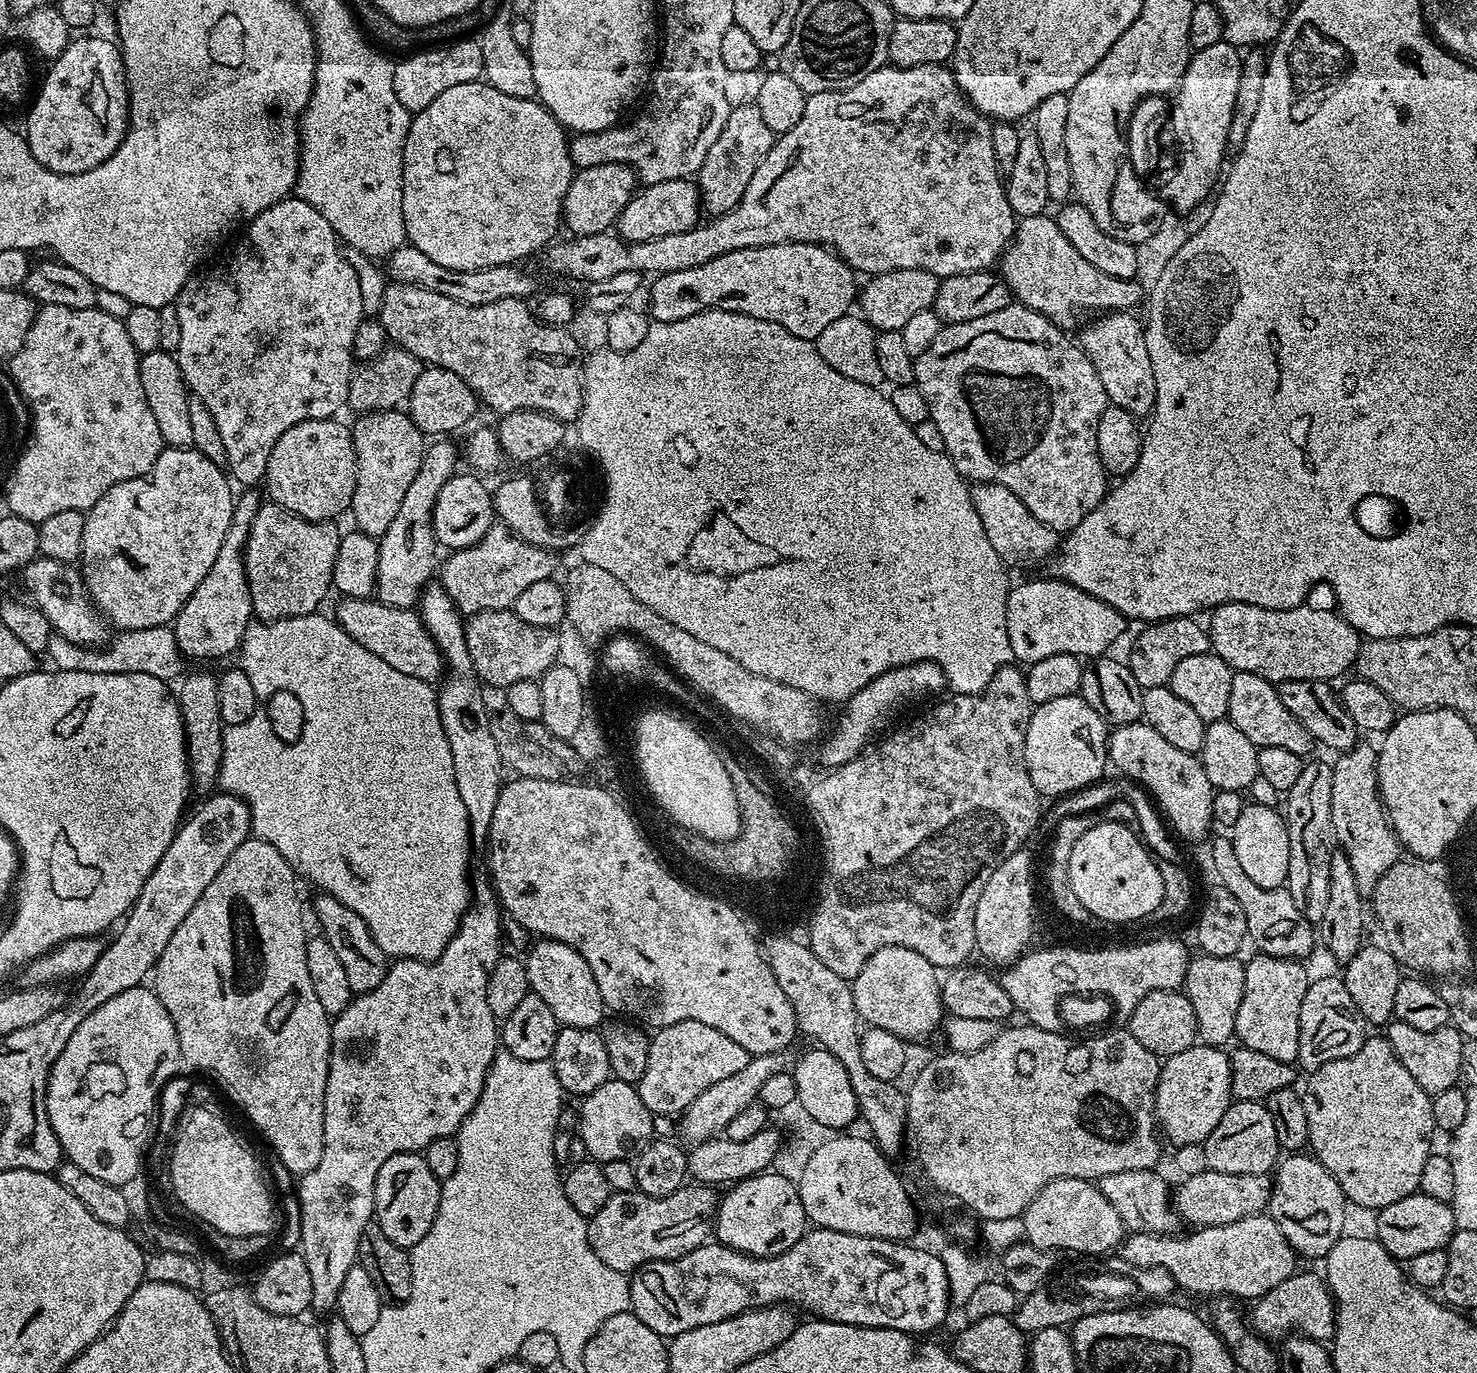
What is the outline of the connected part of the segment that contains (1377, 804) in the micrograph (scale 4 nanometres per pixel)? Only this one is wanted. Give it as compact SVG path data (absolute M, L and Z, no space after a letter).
M1364 742L1357 743L1349 752L1339 753L1332 764L1330 786L1330 818L1334 840L1339 851L1350 858L1350 868L1358 878L1358 888L1365 894L1374 892L1379 879L1402 856L1400 839L1392 828L1388 809L1380 796L1377 755L1377 749Z

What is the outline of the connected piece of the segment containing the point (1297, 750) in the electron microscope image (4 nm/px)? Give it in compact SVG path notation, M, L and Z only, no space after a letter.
M1236 672L1233 675L1226 719L1234 726L1238 726L1238 730L1242 730L1242 734L1246 734L1246 738L1250 738L1250 742L1254 742L1257 749L1283 746L1294 754L1307 757L1308 751L1314 748L1310 730L1306 730L1306 726L1302 726L1302 722L1298 722L1298 718L1294 718L1294 714L1290 714L1286 706L1282 706L1282 698L1278 698L1276 684L1258 674Z

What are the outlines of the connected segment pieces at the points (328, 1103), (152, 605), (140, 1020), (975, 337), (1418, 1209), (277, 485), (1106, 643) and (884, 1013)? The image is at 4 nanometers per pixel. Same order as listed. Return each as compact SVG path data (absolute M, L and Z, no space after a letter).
M487 883L475 885L474 899L460 920L460 929L450 938L446 950L436 960L396 960L386 973L385 978L374 990L360 995L353 995L352 1000L332 1020L332 1053L328 1059L328 1081L324 1095L324 1145L322 1159L314 1170L303 1173L300 1180L300 1245L299 1251L306 1262L306 1270L310 1270L311 1311L331 1313L338 1302L338 1289L341 1288L350 1266L358 1263L360 1255L360 1239L362 1230L367 1224L373 1223L376 1207L374 1206L374 1186L378 1178L378 1170L382 1170L382 1162L399 1152L423 1153L434 1138L455 1136L460 1131L460 1123L472 1113L478 1098L484 1089L488 1071L492 1068L498 1051L498 1021L490 1014L490 1005L486 1003L486 978L488 969L499 962L500 949L500 916L502 909L496 893Z
M165 447L146 475L118 482L118 486L106 490L94 507L88 509L79 557L84 562L84 587L97 612L113 629L146 630L175 621L186 598L194 594L198 582L214 566L218 550L222 550L222 538L230 530L232 517L234 491L231 487L225 469L210 462L201 452Z
M151 987L122 990L95 1008L82 1026L70 1034L70 1042L66 1042L48 1075L46 1114L66 1159L86 1170L86 1174L102 1178L102 1182L128 1180L136 1172L136 1160L140 1160L140 1148L144 1145L144 1136L148 1136L156 1088L172 1072L172 1064L182 1064L178 1034L166 1006L162 1006Z
M1013 302L1002 310L994 310L994 314L986 314L986 318L974 318L974 322L958 322L939 329L941 332L928 344L924 353L915 357L915 385L922 390L922 398L926 398L926 406L930 406L928 419L938 426L942 439L946 442L946 452L954 466L960 471L965 481L977 484L997 484L1006 486L1010 494L1018 494L1022 506L1038 518L1046 526L1050 526L1057 534L1067 534L1102 502L1105 492L1110 487L1110 477L1105 472L1098 458L1098 418L1102 418L1102 410L1109 406L1106 390L1102 390L1102 382L1098 379L1098 370L1094 370L1092 360L1075 339L1072 340L1067 331L1055 328L1042 314L1030 310L1026 305Z
M1417 1190L1412 1196L1398 1198L1398 1202L1390 1202L1390 1206L1379 1209L1375 1213L1375 1239L1397 1260L1406 1262L1414 1258L1414 1254L1422 1254L1426 1250L1447 1248L1450 1238L1456 1232L1456 1215L1452 1213L1449 1201L1430 1198L1425 1192Z
M306 419L298 422L298 426L290 426L278 442L274 442L274 450L270 450L270 462L266 462L266 474L263 487L268 487L267 499L286 512L292 512L307 520L335 521L349 511L354 498L356 485L356 451L352 441L352 429L346 423L339 424L339 419L327 420Z
M1047 579L1028 580L1008 589L1006 634L1010 634L1013 657L1027 666L1053 654L1074 654L1081 658L1105 655L1108 647L1123 634L1125 616L1067 580Z
M885 946L870 954L862 974L851 981L853 1002L865 1025L890 1030L890 1034L905 1042L924 1040L941 1027L946 1016L940 997L941 983L938 970L922 954L902 946Z

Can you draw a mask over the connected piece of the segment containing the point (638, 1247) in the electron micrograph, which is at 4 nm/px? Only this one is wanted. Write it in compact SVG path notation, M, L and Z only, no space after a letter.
M685 1183L674 1194L647 1196L645 1192L613 1191L611 1198L588 1220L588 1241L610 1270L631 1274L644 1264L677 1260L699 1248L713 1235L718 1192L715 1187Z

